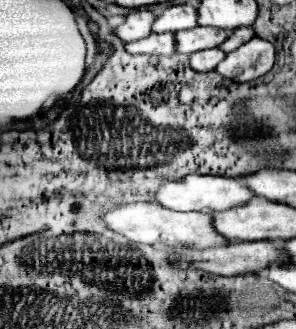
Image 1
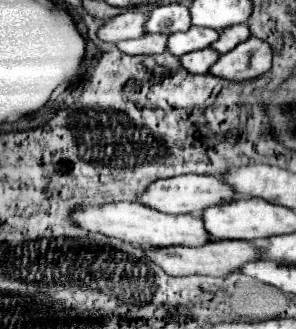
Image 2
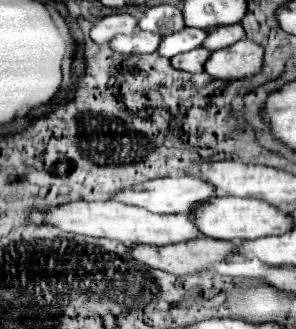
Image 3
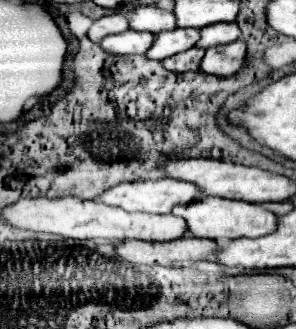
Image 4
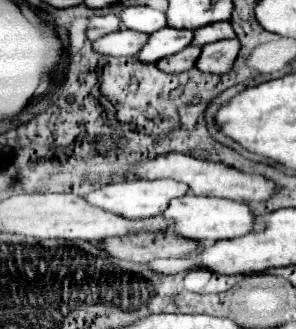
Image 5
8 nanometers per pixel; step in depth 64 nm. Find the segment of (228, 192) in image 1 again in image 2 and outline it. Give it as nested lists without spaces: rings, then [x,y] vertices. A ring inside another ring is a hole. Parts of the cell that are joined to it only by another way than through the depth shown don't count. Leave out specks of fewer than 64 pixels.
[[[184,174],[184,176],[174,176],[174,178],[152,182],[144,192],[140,192],[136,196],[136,202],[144,204],[144,206],[148,206],[152,210],[166,212],[166,214],[202,214],[206,208],[228,202],[232,198],[236,198],[236,192],[232,188],[228,188],[216,176]]]

